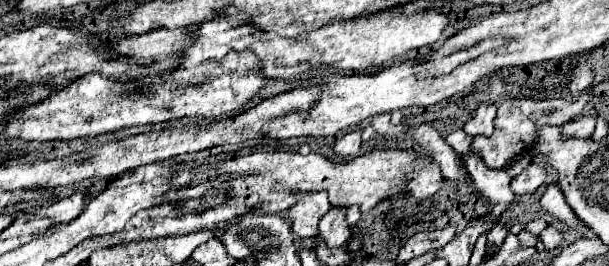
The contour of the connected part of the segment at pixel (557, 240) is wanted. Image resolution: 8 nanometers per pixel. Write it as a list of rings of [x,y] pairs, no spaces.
[[[547,226],[541,234],[539,234],[539,238],[541,238],[541,242],[543,242],[543,246],[547,248],[547,250],[553,250],[553,248],[557,248],[561,242],[563,242],[563,236],[561,236],[561,232],[557,230],[557,226]]]

